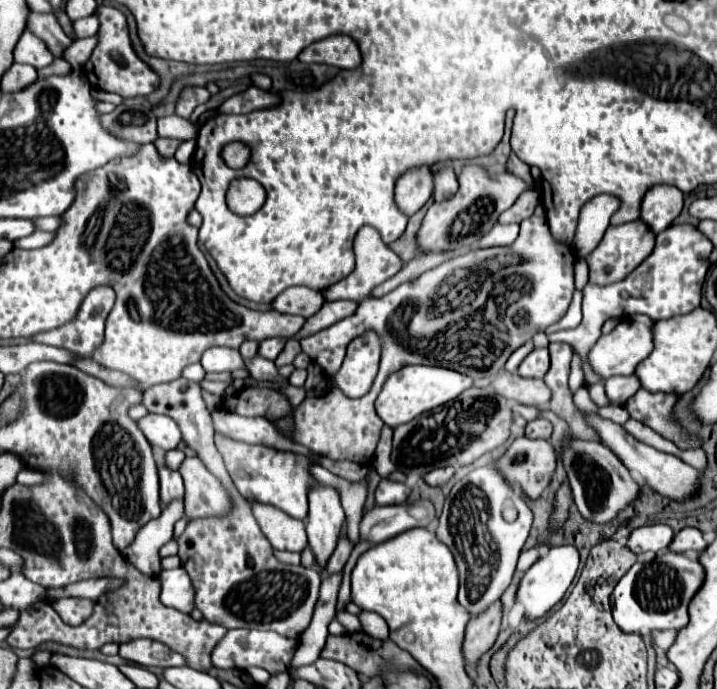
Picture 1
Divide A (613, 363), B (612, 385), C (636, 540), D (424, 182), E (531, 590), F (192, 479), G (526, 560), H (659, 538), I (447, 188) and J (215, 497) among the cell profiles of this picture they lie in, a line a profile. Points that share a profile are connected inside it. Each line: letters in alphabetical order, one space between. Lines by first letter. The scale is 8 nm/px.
A
B
C H
D
E
F J
G
I

